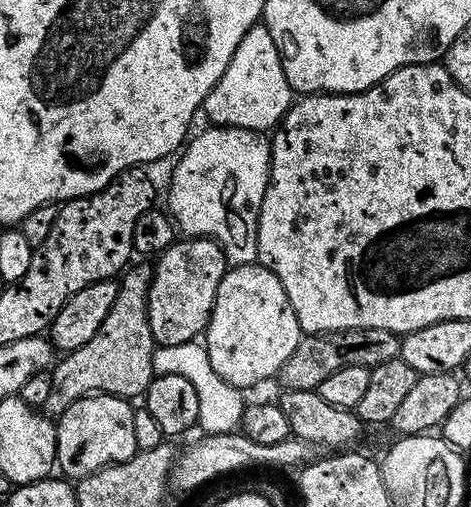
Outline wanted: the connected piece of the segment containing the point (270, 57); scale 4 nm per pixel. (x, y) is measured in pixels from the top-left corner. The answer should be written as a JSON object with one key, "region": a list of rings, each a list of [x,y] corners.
{"region":[[[258,26],[245,35],[235,50],[223,78],[205,99],[203,112],[213,119],[216,127],[269,134],[280,125],[295,103],[292,87],[294,85],[285,73],[273,35],[264,26]]]}

